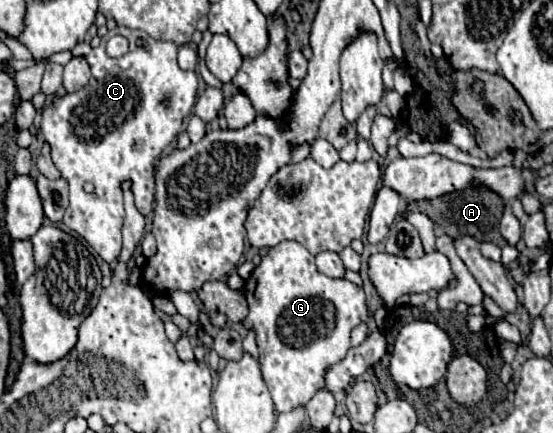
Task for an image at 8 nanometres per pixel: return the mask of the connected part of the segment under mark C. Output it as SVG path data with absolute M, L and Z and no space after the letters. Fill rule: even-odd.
M117 27L109 31L101 45L95 47L89 55L91 75L89 83L75 93L67 93L63 97L53 97L43 107L41 119L41 133L45 141L51 145L51 157L55 167L61 171L61 177L69 183L69 207L65 211L63 223L81 235L99 255L103 261L111 263L121 251L121 223L123 223L123 191L121 181L133 181L133 195L135 205L141 215L149 215L153 211L153 165L161 157L163 149L179 135L183 119L191 113L191 107L197 97L197 75L195 71L183 71L177 65L177 45L171 41L157 41L149 37L145 31ZM113 35L123 35L129 39L129 51L119 57L111 59L105 53L105 43ZM167 97L171 103L165 107L161 101ZM93 183L95 191L85 193L83 185Z

